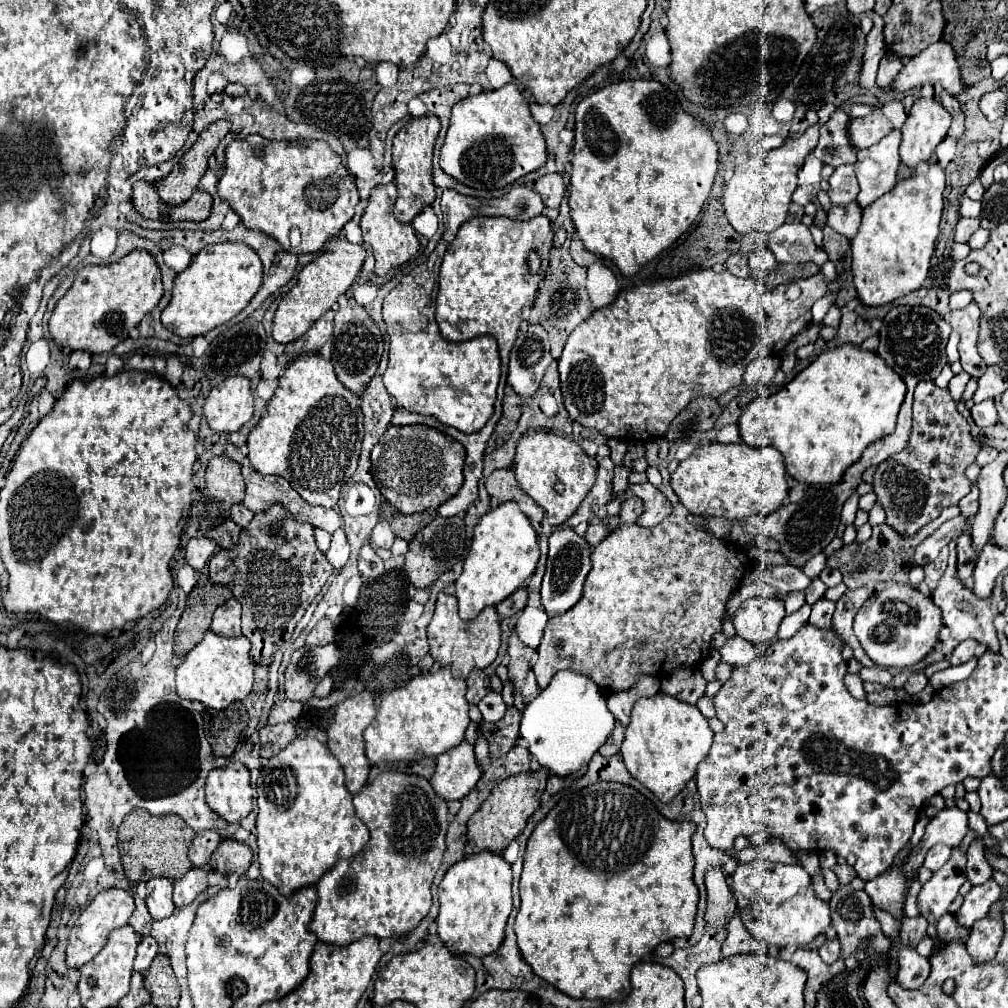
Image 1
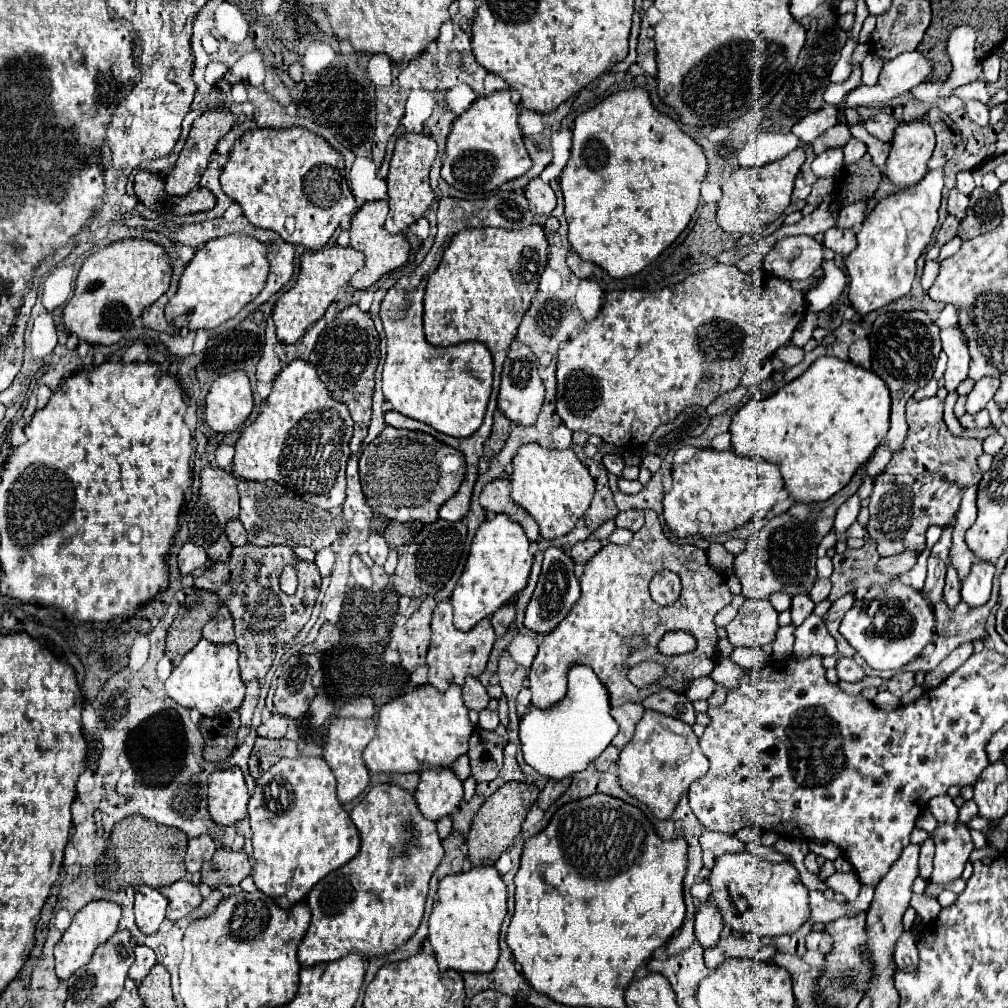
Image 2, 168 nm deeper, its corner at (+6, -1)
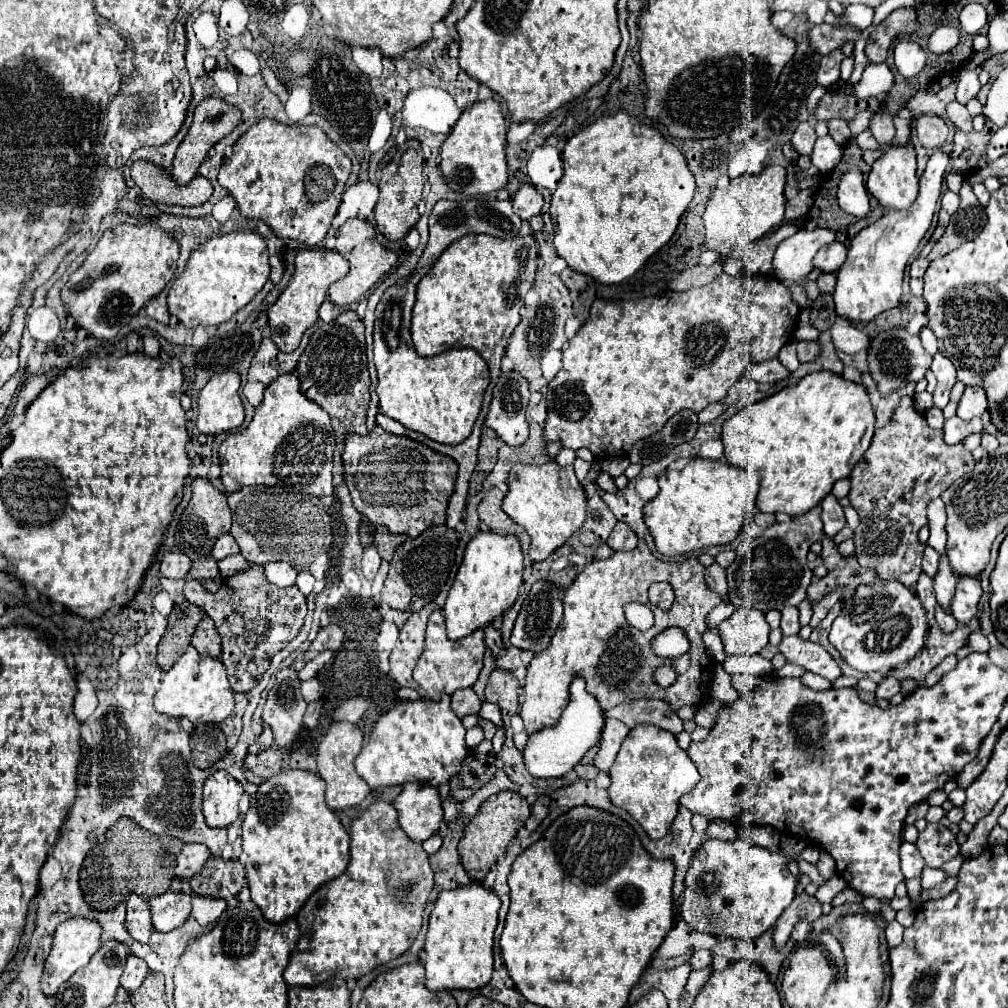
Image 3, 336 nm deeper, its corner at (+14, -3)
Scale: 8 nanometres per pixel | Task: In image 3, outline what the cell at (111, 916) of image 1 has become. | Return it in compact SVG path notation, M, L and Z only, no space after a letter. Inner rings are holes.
M85 918L65 920L63 924L57 926L55 936L53 936L53 946L47 956L43 976L41 976L41 992L45 996L55 996L63 982L67 982L79 968L89 964L91 956L99 950L99 936L101 936L101 928L97 926L97 922L85 920Z

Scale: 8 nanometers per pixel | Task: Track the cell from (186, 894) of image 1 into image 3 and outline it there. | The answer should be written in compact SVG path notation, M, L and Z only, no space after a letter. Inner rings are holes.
M169 890L161 896L151 898L149 906L151 906L153 928L157 932L171 932L187 922L191 912L191 896Z

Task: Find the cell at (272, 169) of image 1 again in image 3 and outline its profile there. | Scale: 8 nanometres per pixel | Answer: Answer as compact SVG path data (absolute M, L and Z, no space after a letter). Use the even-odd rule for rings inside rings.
M265 118L237 140L233 146L233 156L219 168L217 180L235 198L245 218L263 220L279 238L293 238L305 242L307 246L317 246L331 228L331 220L341 204L341 194L349 174L351 160L319 126L287 126Z

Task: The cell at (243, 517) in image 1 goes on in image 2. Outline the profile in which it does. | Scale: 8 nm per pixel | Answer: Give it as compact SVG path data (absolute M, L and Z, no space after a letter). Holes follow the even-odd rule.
M229 520L227 526L225 526L225 534L229 536L229 540L231 540L233 546L247 544L247 532L245 532L241 520Z

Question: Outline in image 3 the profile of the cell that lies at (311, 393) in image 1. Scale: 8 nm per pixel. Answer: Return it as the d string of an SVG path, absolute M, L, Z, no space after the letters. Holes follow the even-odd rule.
M293 374L279 376L265 388L265 398L255 410L251 424L227 436L219 446L221 482L225 490L237 492L243 486L293 486L313 496L333 496L331 466L333 466L335 436L325 410L309 402L299 392L299 380Z

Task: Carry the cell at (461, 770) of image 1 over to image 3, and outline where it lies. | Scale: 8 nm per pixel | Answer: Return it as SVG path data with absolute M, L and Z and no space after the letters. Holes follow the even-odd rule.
M421 782L405 784L393 802L399 814L399 826L413 842L425 842L439 830L443 808L437 790L431 786L421 786Z

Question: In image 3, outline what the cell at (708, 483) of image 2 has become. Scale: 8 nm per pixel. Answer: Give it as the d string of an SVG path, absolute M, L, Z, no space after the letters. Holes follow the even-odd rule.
M693 458L683 470L661 474L659 488L659 494L645 504L643 520L653 536L655 548L665 556L675 556L729 544L741 530L743 516L757 510L759 476L753 470L733 468L725 462Z

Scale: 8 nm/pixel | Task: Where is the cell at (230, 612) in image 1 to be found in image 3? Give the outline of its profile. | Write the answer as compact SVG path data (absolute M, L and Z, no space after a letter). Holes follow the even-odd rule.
M203 618L203 622L197 626L191 646L195 646L201 656L211 656L211 658L221 656L221 638L211 618Z

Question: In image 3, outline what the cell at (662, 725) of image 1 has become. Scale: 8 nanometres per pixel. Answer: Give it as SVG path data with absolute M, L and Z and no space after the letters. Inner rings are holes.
M635 726L623 740L609 778L611 802L629 812L651 840L659 840L669 832L677 816L679 798L699 782L699 772L687 752L677 746L677 738L673 734L657 730L657 726Z

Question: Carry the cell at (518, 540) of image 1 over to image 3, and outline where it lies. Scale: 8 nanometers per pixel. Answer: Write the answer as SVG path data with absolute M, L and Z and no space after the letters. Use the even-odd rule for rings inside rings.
M479 532L465 548L463 564L449 590L443 606L447 622L447 638L459 640L477 628L485 628L497 616L505 614L517 600L517 590L523 582L523 552L515 536Z

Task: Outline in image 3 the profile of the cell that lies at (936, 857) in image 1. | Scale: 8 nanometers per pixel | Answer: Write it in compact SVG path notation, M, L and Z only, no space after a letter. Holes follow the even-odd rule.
M903 842L901 850L899 850L899 856L901 856L901 870L903 870L905 878L907 880L909 878L919 878L925 862L923 862L917 846L909 844L909 842Z

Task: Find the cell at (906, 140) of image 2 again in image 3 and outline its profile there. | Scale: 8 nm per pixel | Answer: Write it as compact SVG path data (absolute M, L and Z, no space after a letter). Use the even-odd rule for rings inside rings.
M911 144L885 150L871 166L867 192L891 210L905 210L913 204L919 192L919 178L915 176L915 150Z

